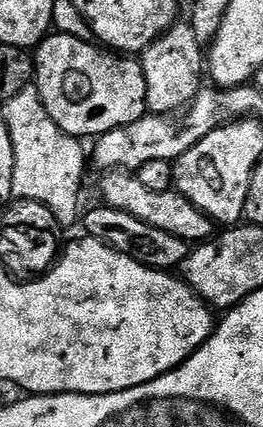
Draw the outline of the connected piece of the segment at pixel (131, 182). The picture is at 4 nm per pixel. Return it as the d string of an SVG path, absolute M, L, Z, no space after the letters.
M115 169L105 172L102 179L101 202L108 207L115 207L156 229L164 229L164 233L172 233L172 237L180 237L187 245L207 242L215 234L216 224L213 219L196 209L188 197L184 197L176 189L164 193L152 193L152 189L144 189L140 185L137 174Z

